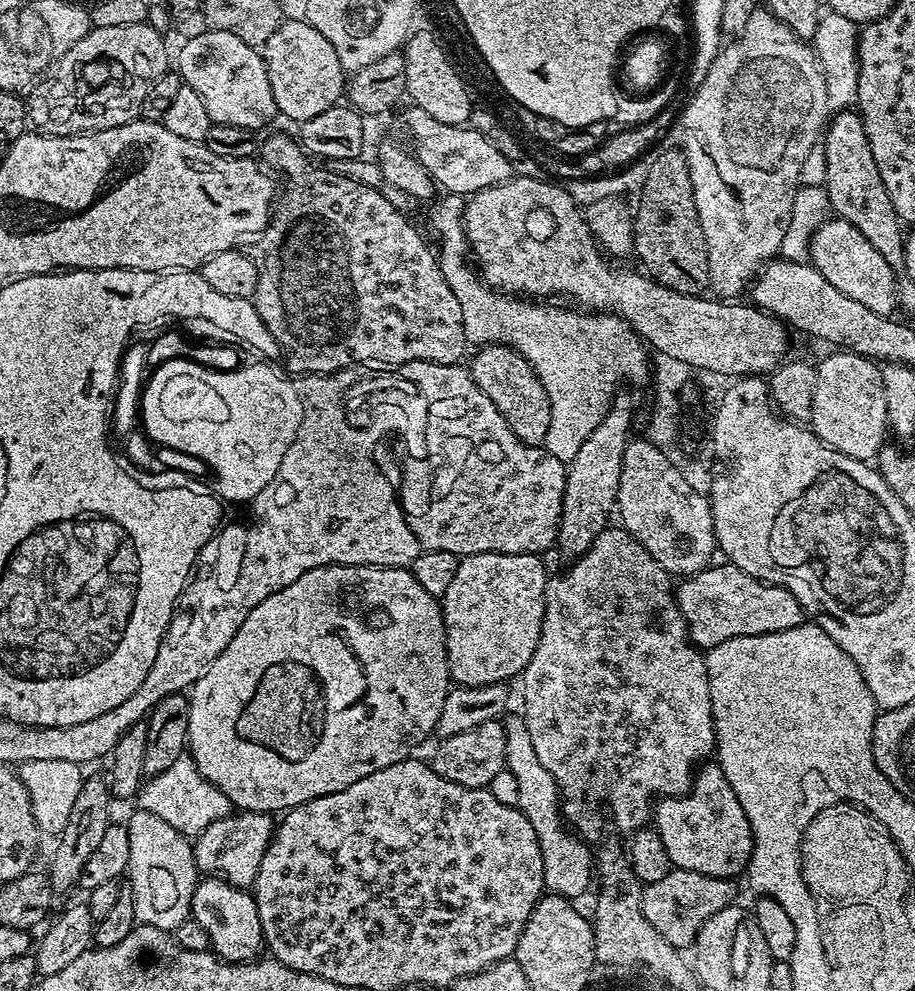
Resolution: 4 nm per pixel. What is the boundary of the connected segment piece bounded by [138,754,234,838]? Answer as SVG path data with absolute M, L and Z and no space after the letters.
M191 755L179 756L172 766L166 766L157 776L145 779L139 793L139 807L150 814L158 814L162 822L170 822L174 830L182 835L195 838L211 823L218 822L233 814L232 804L196 768Z

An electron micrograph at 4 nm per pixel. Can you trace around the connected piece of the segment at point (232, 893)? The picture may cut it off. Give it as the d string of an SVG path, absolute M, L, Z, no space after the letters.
M216 878L201 879L192 895L190 916L208 935L211 951L229 964L249 963L257 959L265 947L256 897L251 891L231 887Z

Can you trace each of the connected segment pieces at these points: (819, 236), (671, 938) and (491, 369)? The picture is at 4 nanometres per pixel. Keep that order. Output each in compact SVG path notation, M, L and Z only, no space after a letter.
M830 218L825 221L812 238L810 249L811 263L819 270L820 274L826 278L826 282L832 283L842 294L847 294L849 298L854 298L854 302L862 302L862 306L867 306L874 310L874 314L892 316L896 308L896 278L897 273L887 264L886 259L866 240L858 227L851 225L846 220Z
M672 868L666 874L666 878L662 878L656 885L646 884L641 887L640 909L642 914L646 914L646 922L650 922L654 926L654 930L658 930L658 934L662 934L662 938L666 938L666 942L670 942L675 948L684 950L687 949L687 944L688 947L695 945L696 935L711 916L718 914L718 910L728 907L737 899L734 885L732 880L710 878L706 874L694 874L684 872L680 868Z
M486 344L477 352L480 353L470 363L470 371L478 390L498 406L498 414L506 418L510 430L514 430L522 443L531 448L543 446L550 430L550 398L546 398L546 390L530 362L526 362L518 350L505 344Z

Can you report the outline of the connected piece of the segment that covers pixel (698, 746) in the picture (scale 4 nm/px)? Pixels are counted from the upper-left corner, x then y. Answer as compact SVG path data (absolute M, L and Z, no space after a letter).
M609 526L605 528L602 534L598 534L598 538L592 543L590 550L586 550L586 554L571 561L565 568L568 569L561 576L553 575L548 581L544 591L542 634L538 638L538 646L534 650L534 658L530 658L530 662L522 673L524 725L526 730L530 730L530 743L534 745L534 751L538 754L542 766L546 766L546 770L550 770L550 774L558 786L565 821L577 833L588 832L595 826L596 815L599 814L603 804L608 807L608 812L612 815L612 824L618 831L625 832L625 834L639 832L653 819L657 799L684 795L692 786L694 769L703 765L715 753L716 727L710 702L708 661L705 653L688 639L688 628L685 627L683 620L675 615L668 616L664 620L664 612L675 613L677 611L673 577L669 576L667 570L662 566L658 566L658 562L654 562L654 558L650 558L648 551L629 532L624 531L623 527Z

